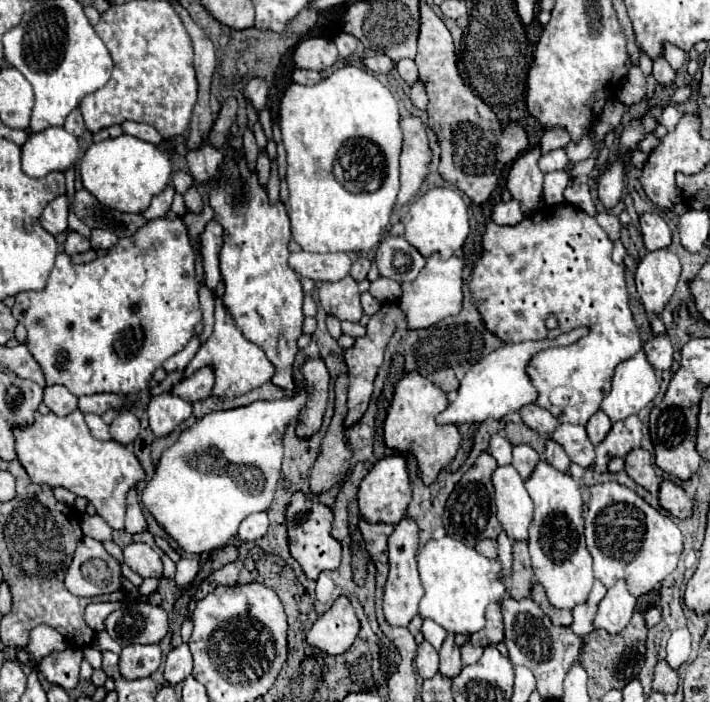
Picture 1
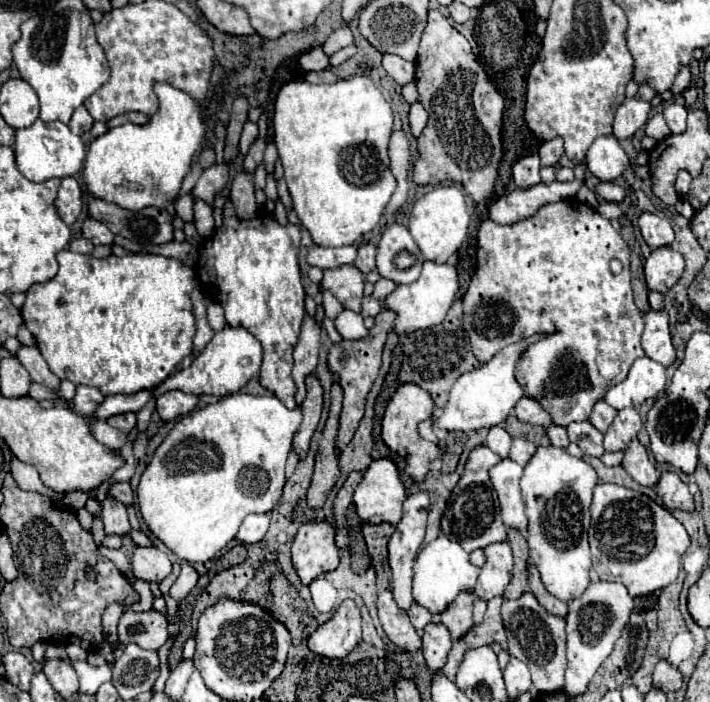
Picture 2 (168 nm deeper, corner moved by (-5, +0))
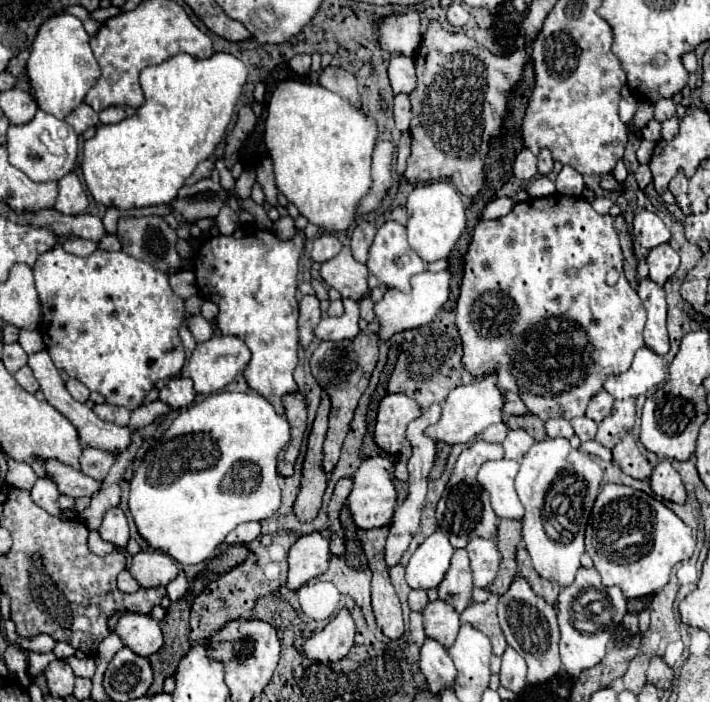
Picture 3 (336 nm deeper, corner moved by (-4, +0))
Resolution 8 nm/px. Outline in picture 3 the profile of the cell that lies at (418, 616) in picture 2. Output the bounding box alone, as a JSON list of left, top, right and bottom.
[409,591,429,613]

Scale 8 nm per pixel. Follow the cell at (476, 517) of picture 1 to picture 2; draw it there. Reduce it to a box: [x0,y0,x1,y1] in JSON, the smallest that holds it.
[442,445,506,551]

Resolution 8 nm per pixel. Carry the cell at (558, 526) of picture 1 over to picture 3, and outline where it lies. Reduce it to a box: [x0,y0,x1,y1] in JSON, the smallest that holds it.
[515,439,601,587]

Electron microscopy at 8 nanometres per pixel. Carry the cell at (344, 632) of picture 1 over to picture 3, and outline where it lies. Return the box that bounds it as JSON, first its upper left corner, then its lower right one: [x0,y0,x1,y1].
[303,609,355,661]

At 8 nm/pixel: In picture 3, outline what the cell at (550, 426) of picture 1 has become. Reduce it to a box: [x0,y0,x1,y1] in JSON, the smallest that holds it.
[505,393,529,415]

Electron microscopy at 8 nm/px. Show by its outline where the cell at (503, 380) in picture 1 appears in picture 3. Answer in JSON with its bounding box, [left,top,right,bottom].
[425,371,505,445]

